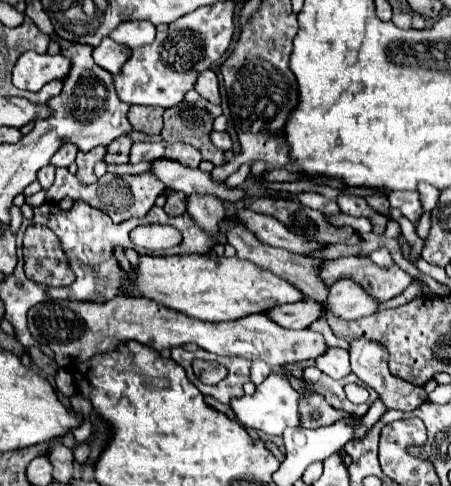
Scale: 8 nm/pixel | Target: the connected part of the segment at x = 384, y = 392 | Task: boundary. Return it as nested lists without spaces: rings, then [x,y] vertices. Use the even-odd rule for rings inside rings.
[[[353,340],[351,342],[351,368],[353,372],[369,386],[373,388],[377,394],[379,394],[379,400],[385,404],[387,410],[403,410],[403,412],[411,412],[415,408],[419,408],[419,404],[423,404],[427,400],[427,392],[425,388],[421,386],[415,386],[411,382],[405,382],[405,380],[399,380],[397,376],[393,376],[389,370],[387,370],[387,352],[381,344],[375,344],[371,340]]]

